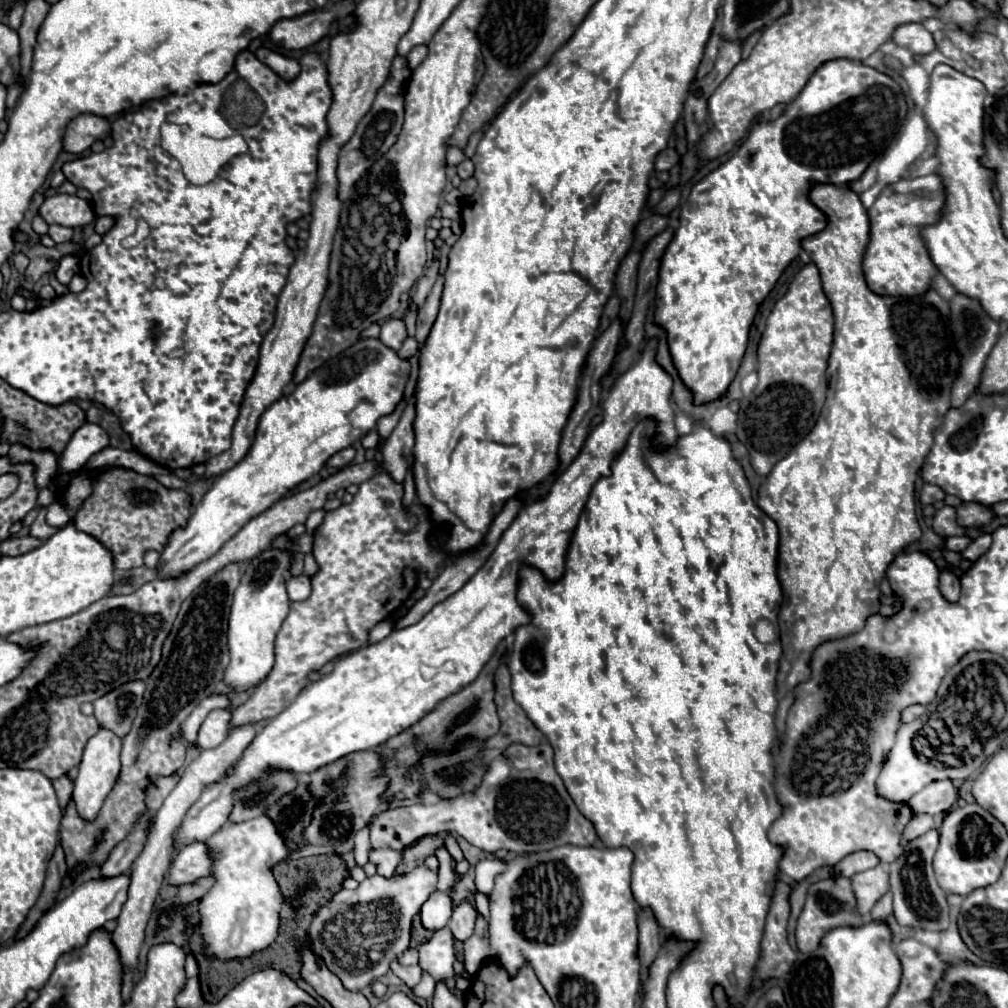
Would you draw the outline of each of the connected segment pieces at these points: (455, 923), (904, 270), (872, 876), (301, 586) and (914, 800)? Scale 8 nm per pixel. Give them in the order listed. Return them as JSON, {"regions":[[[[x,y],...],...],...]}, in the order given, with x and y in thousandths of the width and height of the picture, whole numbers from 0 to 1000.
{"regions":[[[[457,894],[449,900],[449,908],[445,912],[445,922],[449,926],[451,932],[461,934],[469,928],[469,920],[471,920],[471,912],[473,912],[473,904],[467,898],[467,894]]],[[[932,174],[894,178],[874,188],[870,199],[860,207],[864,229],[862,229],[862,241],[856,253],[856,271],[864,289],[868,289],[870,293],[902,295],[902,293],[918,291],[924,285],[924,277],[930,273],[930,265],[928,261],[924,261],[922,249],[914,237],[914,227],[920,221],[928,221],[928,217],[932,217],[932,209],[936,207],[936,197],[938,193],[936,193],[936,184]]],[[[870,858],[866,862],[848,866],[844,870],[844,880],[852,896],[852,908],[862,908],[868,894],[882,882],[882,868],[878,860]]],[[[295,570],[285,576],[285,590],[289,596],[303,596],[307,592],[307,588],[309,588],[307,572]]],[[[926,775],[920,781],[916,781],[916,785],[904,791],[902,801],[910,807],[922,809],[939,807],[949,797],[949,791],[951,787],[943,775]]]]}

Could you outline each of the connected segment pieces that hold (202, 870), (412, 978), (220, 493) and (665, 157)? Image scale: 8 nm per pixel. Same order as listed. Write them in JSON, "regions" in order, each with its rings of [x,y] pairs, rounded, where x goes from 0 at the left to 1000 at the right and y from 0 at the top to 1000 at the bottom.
{"regions":[[[[189,836],[184,838],[174,854],[168,860],[168,876],[178,880],[184,876],[191,876],[199,870],[207,870],[209,866],[209,852],[205,846],[203,836]]],[[[394,951],[390,953],[388,961],[392,963],[392,967],[396,967],[396,969],[402,973],[402,977],[404,977],[406,981],[410,981],[410,979],[412,979],[412,977],[418,973],[418,967],[420,967],[420,963],[406,963],[404,959],[396,957],[396,955],[394,955]]],[[[362,336],[362,338],[354,338],[352,342],[348,342],[344,348],[336,350],[330,356],[330,372],[328,372],[328,358],[324,358],[322,362],[316,364],[316,368],[311,368],[301,380],[295,380],[287,392],[281,392],[277,398],[273,398],[259,412],[255,432],[247,449],[233,463],[229,463],[227,467],[215,473],[211,483],[201,491],[199,499],[186,515],[184,523],[176,523],[168,531],[158,553],[158,563],[156,563],[158,572],[162,574],[178,572],[188,564],[191,564],[193,561],[197,561],[199,557],[205,557],[253,511],[261,509],[265,503],[275,499],[297,479],[314,471],[328,451],[350,441],[364,428],[372,426],[374,416],[386,412],[398,398],[406,376],[406,368],[408,368],[406,358],[400,358],[390,346],[382,344],[376,336]]],[[[662,146],[662,148],[658,148],[658,150],[652,154],[652,158],[650,158],[650,168],[652,168],[652,170],[664,170],[672,160],[674,160],[674,156],[672,156],[670,148]]]]}

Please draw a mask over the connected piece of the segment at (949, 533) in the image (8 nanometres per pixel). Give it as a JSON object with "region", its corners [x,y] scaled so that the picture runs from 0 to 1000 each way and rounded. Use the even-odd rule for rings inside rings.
{"region":[[[938,501],[932,505],[926,513],[926,527],[934,533],[945,533],[945,531],[955,531],[955,525],[947,517],[947,505]]]}

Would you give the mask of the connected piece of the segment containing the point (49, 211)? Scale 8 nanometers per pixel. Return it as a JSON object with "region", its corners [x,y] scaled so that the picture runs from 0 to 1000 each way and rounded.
{"region":[[[76,193],[47,195],[39,211],[49,223],[63,223],[63,225],[72,225],[72,227],[94,219],[94,209],[90,201],[84,197],[78,197]]]}

